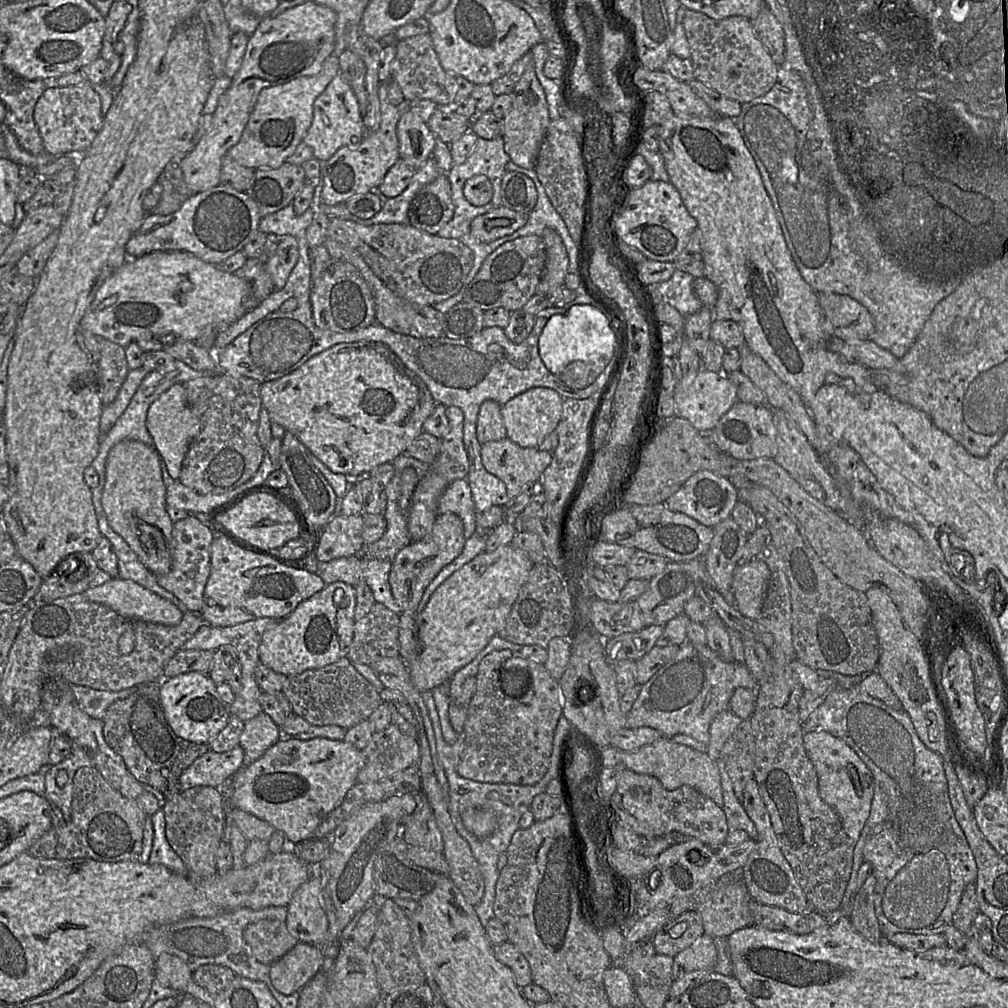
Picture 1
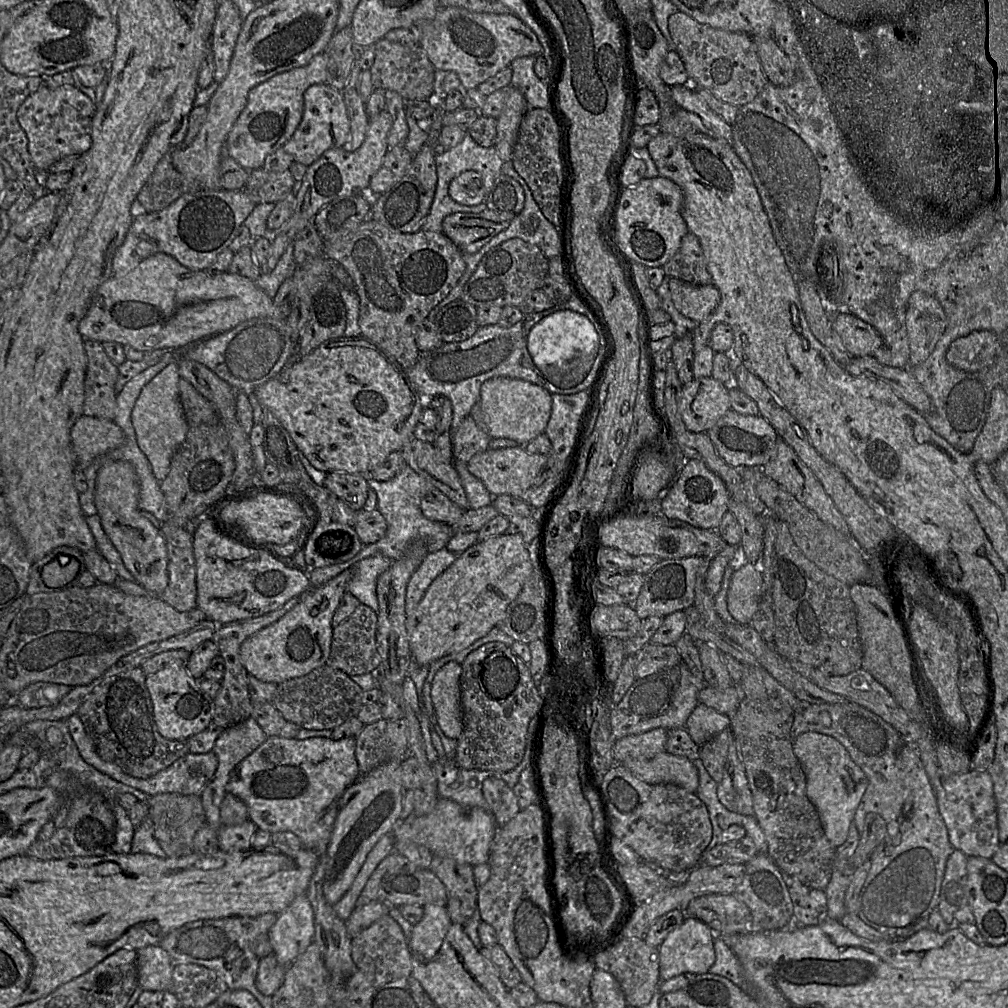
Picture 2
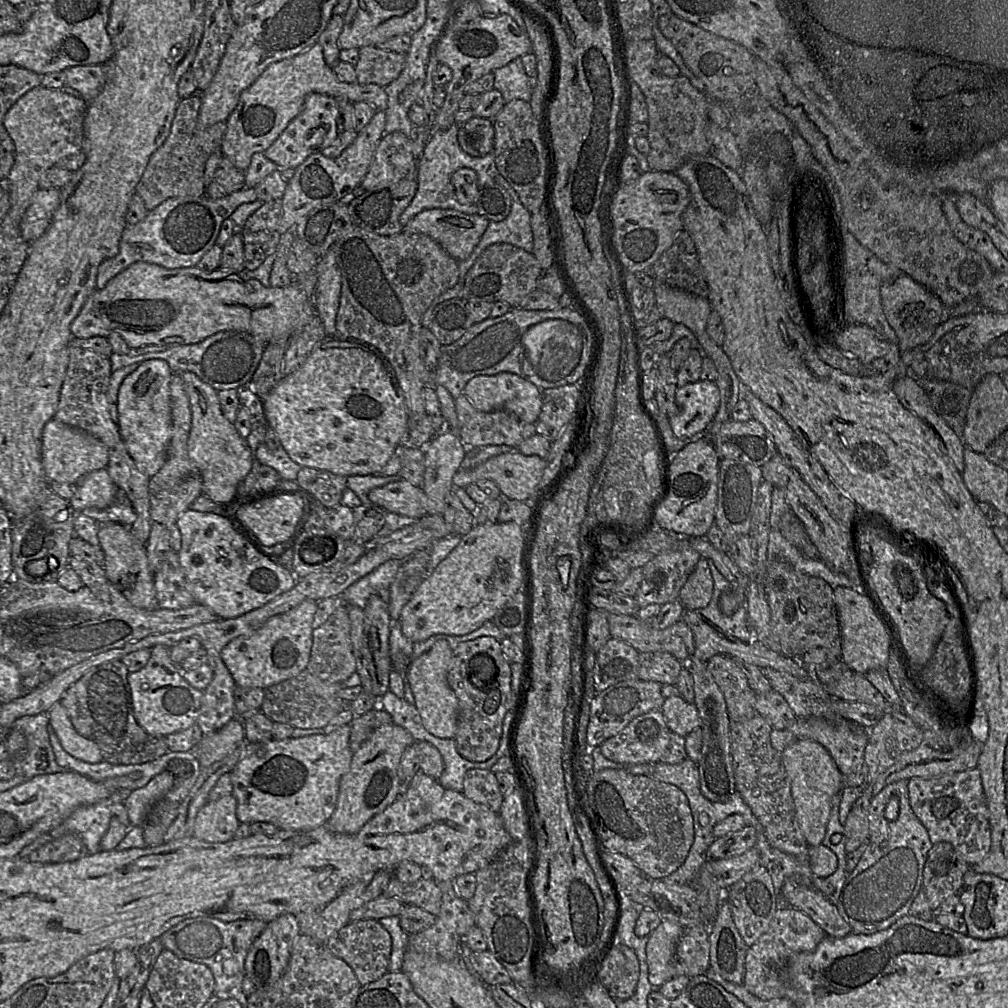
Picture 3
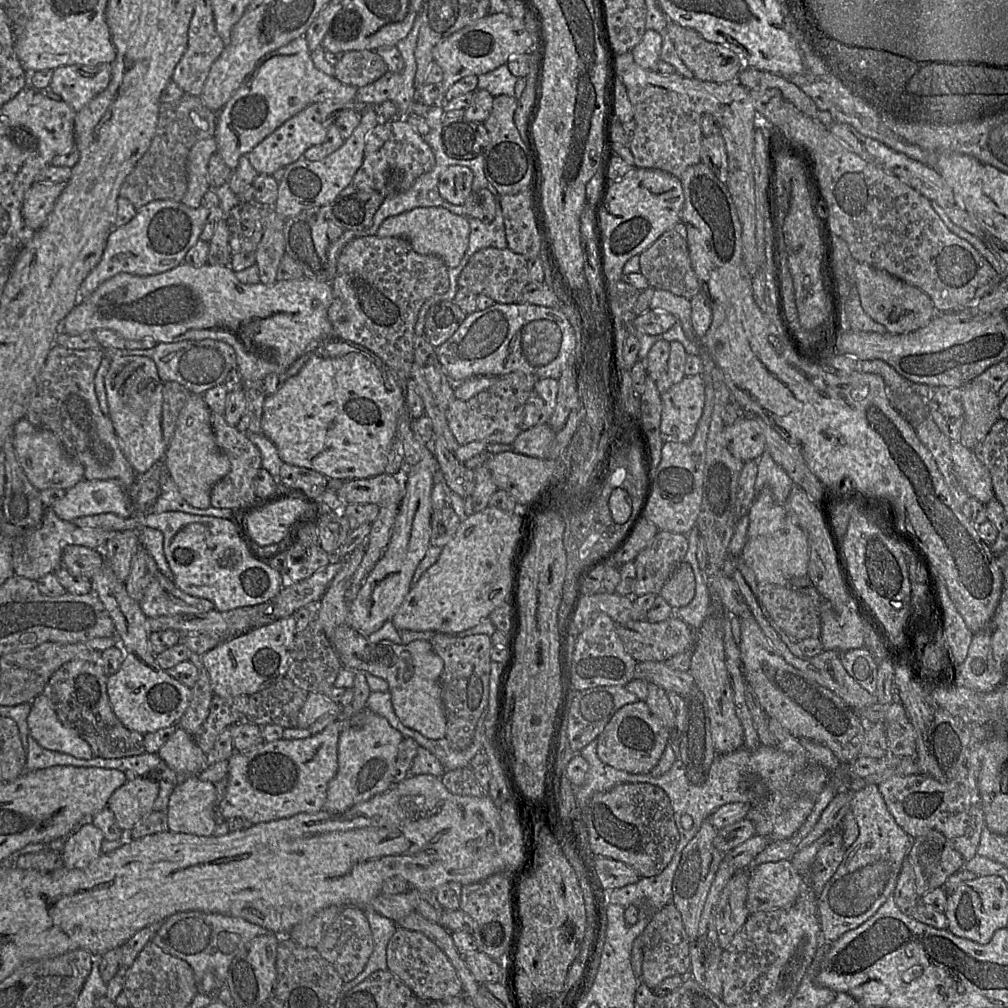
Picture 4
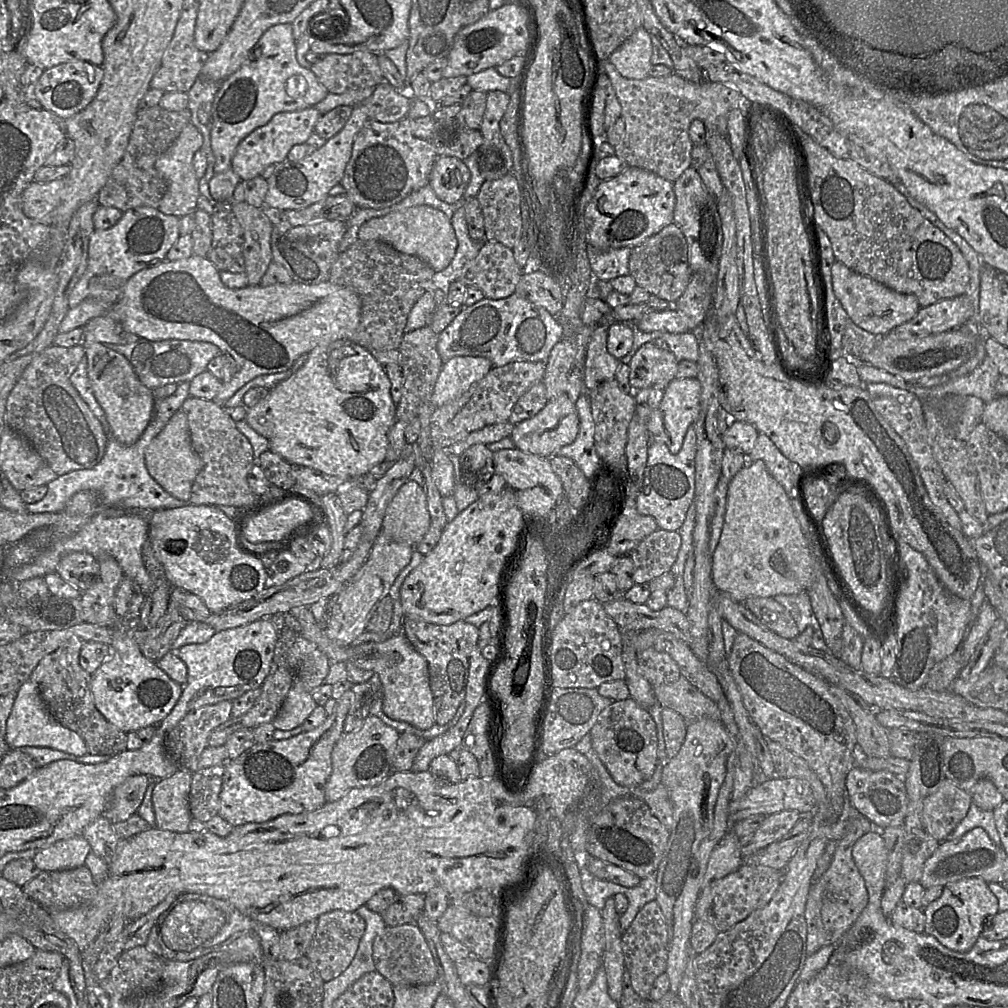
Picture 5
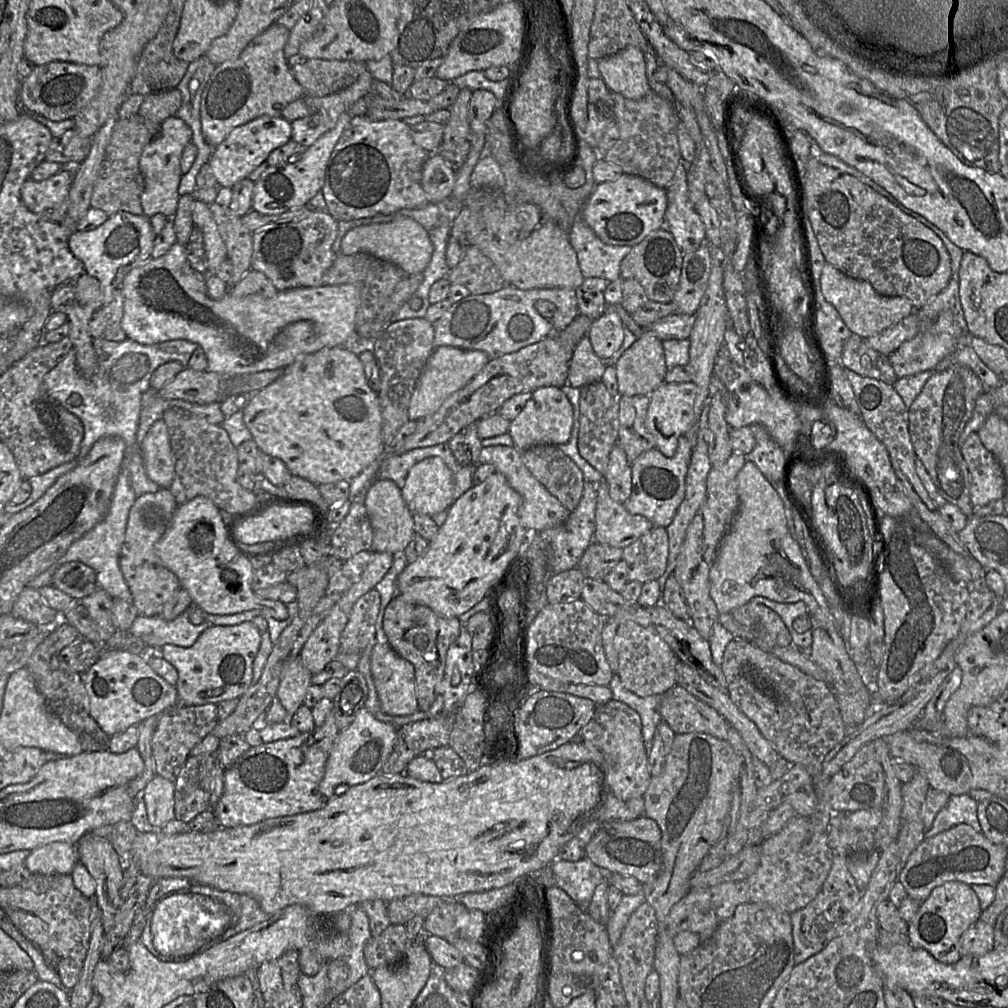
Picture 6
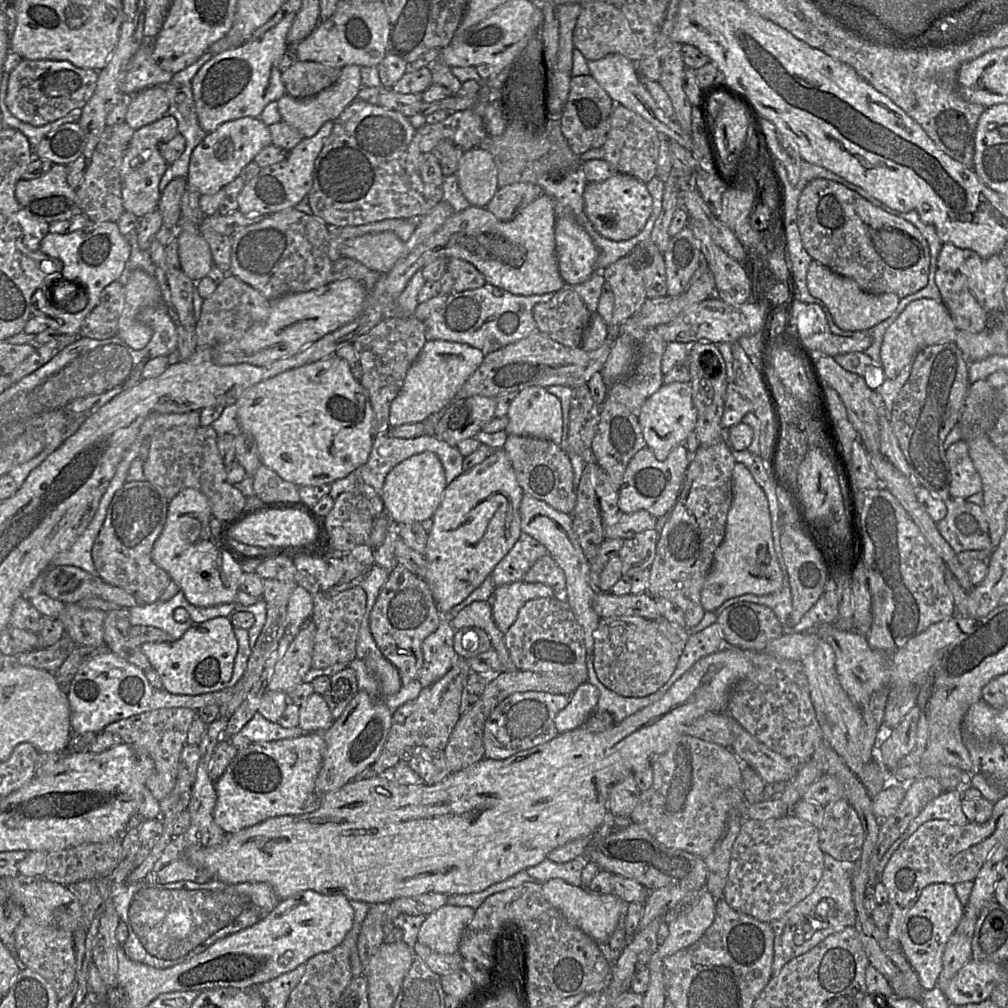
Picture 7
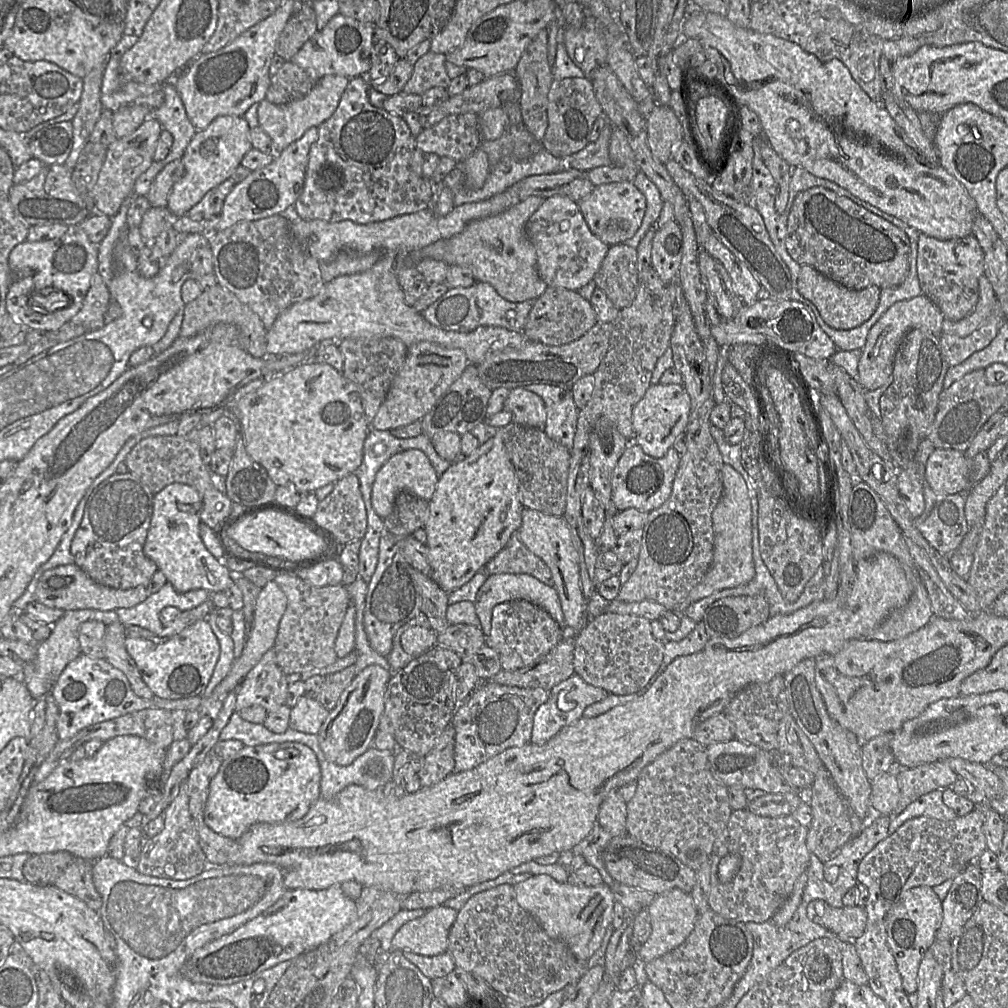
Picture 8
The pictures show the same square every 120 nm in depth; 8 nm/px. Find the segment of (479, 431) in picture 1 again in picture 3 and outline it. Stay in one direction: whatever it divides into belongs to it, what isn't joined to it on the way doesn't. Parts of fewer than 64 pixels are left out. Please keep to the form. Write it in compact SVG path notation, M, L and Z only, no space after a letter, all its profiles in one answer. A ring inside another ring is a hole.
M454 430L436 435L425 449L425 472L422 483L428 510L422 517L441 514L444 499L454 488L453 476L461 468L468 448Z

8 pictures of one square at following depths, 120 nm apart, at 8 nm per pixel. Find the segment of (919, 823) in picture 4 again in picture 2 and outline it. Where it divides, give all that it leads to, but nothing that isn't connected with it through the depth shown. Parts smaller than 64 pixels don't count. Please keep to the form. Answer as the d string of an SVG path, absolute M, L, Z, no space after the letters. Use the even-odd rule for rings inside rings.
M970 770L964 774L943 776L941 784L934 788L939 813L946 825L948 837L955 850L967 857L983 857L992 859L999 844L997 809L993 791L993 783L987 771Z

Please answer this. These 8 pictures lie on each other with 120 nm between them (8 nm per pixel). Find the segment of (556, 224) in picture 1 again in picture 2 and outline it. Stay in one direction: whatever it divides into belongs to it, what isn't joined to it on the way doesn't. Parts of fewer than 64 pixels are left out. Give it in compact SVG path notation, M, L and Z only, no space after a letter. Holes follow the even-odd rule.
M512 162L503 163L501 173L518 181L525 192L525 205L523 210L515 216L509 226L496 234L480 250L489 248L501 240L521 238L527 242L537 245L547 259L558 256L564 262L565 237L563 229L550 222L540 210L537 202L527 186L526 182L515 171Z

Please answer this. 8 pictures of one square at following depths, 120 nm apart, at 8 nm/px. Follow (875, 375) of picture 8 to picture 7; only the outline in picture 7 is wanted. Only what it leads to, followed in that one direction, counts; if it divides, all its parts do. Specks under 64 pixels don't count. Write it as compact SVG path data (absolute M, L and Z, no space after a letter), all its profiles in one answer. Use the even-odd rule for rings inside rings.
M930 298L912 301L886 329L883 335L879 364L886 379L895 378L923 348L940 343L954 342L957 332L958 329L948 309L942 302Z

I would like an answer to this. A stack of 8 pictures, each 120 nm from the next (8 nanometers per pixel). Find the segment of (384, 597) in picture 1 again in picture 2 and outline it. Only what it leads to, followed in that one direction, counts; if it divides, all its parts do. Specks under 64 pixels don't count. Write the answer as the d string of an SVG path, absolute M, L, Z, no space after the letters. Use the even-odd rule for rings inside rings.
M382 555L360 560L352 567L352 576L346 586L346 592L351 593L361 604L377 612L377 579L390 567L393 561L395 560Z

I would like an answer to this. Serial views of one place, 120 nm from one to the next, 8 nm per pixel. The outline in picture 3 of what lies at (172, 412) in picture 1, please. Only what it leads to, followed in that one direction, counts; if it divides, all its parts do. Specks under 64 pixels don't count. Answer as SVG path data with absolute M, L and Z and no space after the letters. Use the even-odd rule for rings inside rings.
M152 359L137 363L137 368L122 381L117 398L120 436L139 470L147 477L154 476L164 465L172 435L172 414L170 401L170 381L173 372L165 360Z

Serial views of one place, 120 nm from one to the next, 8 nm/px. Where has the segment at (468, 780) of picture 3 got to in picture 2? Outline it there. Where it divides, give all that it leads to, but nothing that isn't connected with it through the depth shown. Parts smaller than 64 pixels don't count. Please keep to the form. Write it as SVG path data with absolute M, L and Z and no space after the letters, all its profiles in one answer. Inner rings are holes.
M486 778L482 782L482 793L498 826L510 821L521 810L514 792L500 778Z

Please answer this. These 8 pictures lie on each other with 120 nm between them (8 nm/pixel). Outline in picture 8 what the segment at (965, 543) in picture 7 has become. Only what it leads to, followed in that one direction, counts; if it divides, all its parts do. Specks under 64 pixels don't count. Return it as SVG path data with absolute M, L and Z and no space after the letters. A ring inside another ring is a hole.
M924 485L925 511L915 520L923 537L943 555L950 555L968 532L965 498L962 494L945 494Z

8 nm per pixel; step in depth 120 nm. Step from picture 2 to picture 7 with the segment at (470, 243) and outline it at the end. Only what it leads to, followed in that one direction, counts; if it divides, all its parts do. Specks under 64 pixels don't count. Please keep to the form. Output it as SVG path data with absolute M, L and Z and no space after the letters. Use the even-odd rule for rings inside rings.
M393 231L365 234L345 240L341 247L342 257L348 257L381 273L388 273L406 255L405 242Z

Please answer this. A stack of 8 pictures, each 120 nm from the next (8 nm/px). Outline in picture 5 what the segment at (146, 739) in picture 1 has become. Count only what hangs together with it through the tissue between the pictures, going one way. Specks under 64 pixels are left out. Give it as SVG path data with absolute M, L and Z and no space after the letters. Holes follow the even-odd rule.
M72 637L64 642L54 652L47 654L33 670L30 680L35 683L40 691L52 718L62 726L78 733L85 741L88 754L113 756L127 751L127 733L111 724L96 708L91 692L91 675L79 663L81 647L85 642L78 637Z

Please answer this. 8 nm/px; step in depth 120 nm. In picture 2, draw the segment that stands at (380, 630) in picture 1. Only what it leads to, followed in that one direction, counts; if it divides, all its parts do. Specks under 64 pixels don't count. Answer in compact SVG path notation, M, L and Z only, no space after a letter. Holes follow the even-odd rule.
M360 604L355 611L333 627L331 649L326 666L338 669L352 677L378 670L380 657L376 649L377 613Z

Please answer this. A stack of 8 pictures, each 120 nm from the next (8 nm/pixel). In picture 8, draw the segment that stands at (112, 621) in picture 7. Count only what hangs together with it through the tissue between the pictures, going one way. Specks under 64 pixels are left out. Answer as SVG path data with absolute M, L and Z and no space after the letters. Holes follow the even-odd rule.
M115 622L107 626L104 636L105 659L125 674L137 696L152 699L154 693L142 679L135 661L126 650L126 637L127 629L121 622Z

